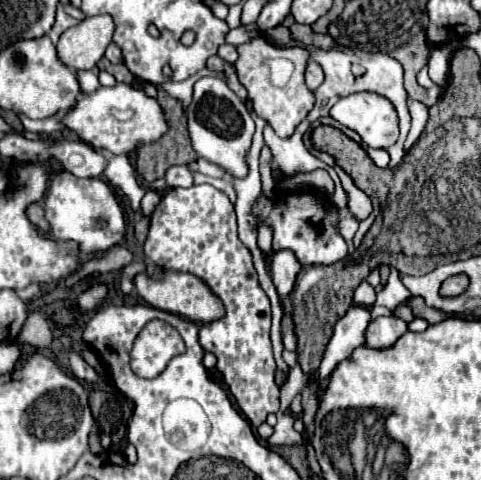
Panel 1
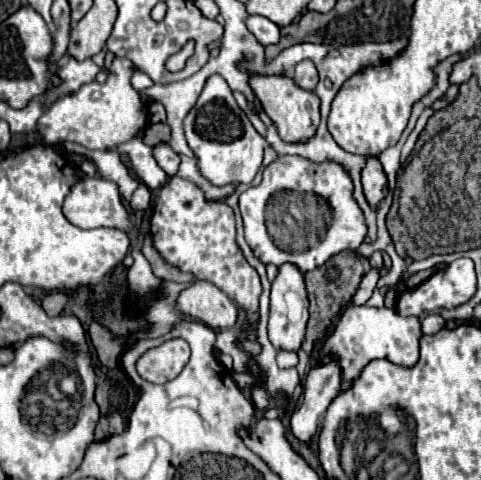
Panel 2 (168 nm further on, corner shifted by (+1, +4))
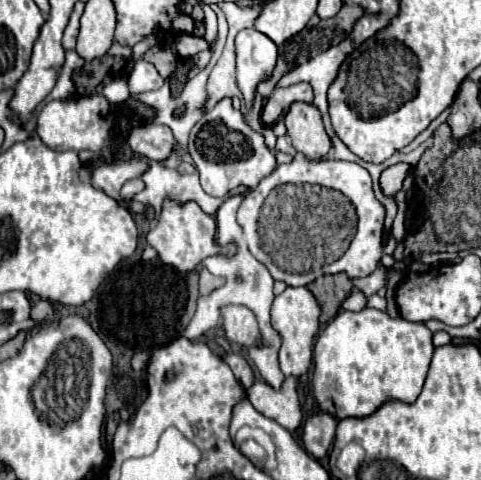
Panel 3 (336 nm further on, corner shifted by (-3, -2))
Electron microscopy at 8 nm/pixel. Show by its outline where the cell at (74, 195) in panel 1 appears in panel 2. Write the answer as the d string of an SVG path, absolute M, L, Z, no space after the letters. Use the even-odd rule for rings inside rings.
M86 177L80 179L76 185L72 185L68 197L64 199L64 217L80 229L98 229L98 227L112 227L112 229L124 229L124 233L130 231L130 219L122 205L118 187L102 177Z

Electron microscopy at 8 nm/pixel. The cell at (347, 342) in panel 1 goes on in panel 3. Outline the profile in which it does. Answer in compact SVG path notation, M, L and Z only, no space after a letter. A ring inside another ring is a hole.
M314 411L304 421L302 429L304 429L304 433L302 433L304 449L316 459L324 459L328 455L328 451L332 449L332 443L334 443L336 421L330 415Z

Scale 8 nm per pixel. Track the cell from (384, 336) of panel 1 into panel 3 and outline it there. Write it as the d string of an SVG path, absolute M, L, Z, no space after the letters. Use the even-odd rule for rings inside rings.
M364 307L358 313L340 311L318 335L314 347L312 391L316 407L322 413L332 415L336 421L342 421L348 417L366 419L368 415L374 415L388 401L414 403L422 391L432 353L434 353L432 331L424 323L412 323L402 317L392 319L388 313L370 307Z

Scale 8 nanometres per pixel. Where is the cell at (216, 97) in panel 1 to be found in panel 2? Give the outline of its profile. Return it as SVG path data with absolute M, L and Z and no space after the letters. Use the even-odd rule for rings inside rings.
M208 77L194 109L184 119L184 131L190 149L198 159L200 173L214 185L226 183L252 183L262 165L262 153L266 139L262 139L252 127L246 113L232 97L232 89L222 77Z

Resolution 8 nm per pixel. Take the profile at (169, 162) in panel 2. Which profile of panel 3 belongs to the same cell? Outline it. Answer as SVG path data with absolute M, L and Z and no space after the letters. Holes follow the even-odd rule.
M134 125L128 131L128 145L152 161L166 159L174 147L174 135L166 125Z

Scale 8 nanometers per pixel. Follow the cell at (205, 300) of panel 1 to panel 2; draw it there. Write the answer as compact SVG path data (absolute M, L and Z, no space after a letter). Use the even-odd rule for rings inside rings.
M194 281L180 291L174 307L182 315L194 317L212 329L230 329L238 321L236 305L210 281Z

